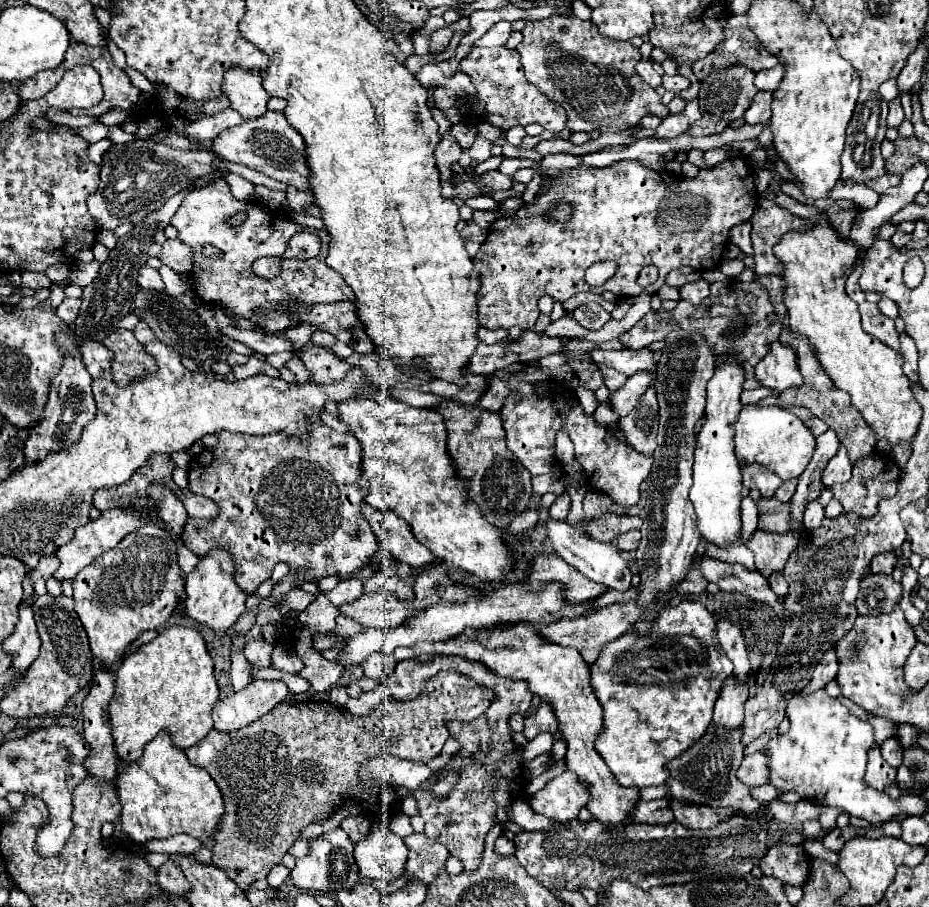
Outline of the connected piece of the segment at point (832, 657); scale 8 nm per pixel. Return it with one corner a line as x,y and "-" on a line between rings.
828,650
822,660
818,662
818,666
814,668
814,674
812,674
812,680
810,684
802,690
802,694
812,694
814,690
820,690
824,688
830,680
836,678
836,672
838,672
838,658
836,658
836,650

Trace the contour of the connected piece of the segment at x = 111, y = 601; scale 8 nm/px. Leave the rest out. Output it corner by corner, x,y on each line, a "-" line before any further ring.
150,522
140,526
140,530
130,532
116,548
98,556
90,566
80,570
80,574
76,574
76,578
72,580
76,614
88,634
90,650
94,658
98,658
100,668
112,668
124,656
128,644
138,638
140,632
160,628
160,624
164,624
170,618
172,610
180,600
178,592
184,590
184,578
178,570
176,550
178,544
172,538
172,534
164,530
160,524

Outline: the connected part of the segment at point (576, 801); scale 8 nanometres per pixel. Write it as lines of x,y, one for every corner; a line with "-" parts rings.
570,770
552,778
540,792
530,798
530,808
556,822
568,822
586,806
590,794

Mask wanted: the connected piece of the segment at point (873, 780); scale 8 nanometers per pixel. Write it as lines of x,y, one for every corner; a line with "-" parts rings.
876,744
868,754
868,770
866,770
866,782
874,790
884,792
886,786
896,782
896,768
892,768
880,754
880,746

